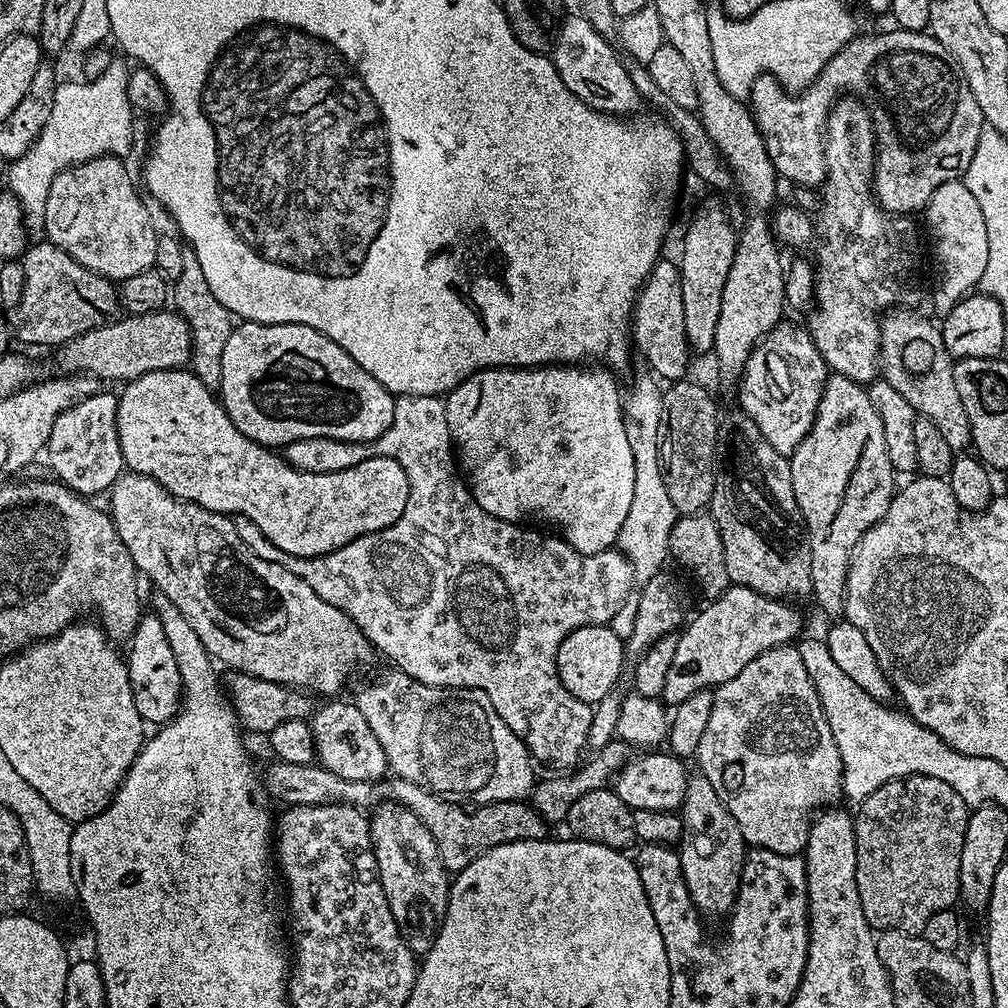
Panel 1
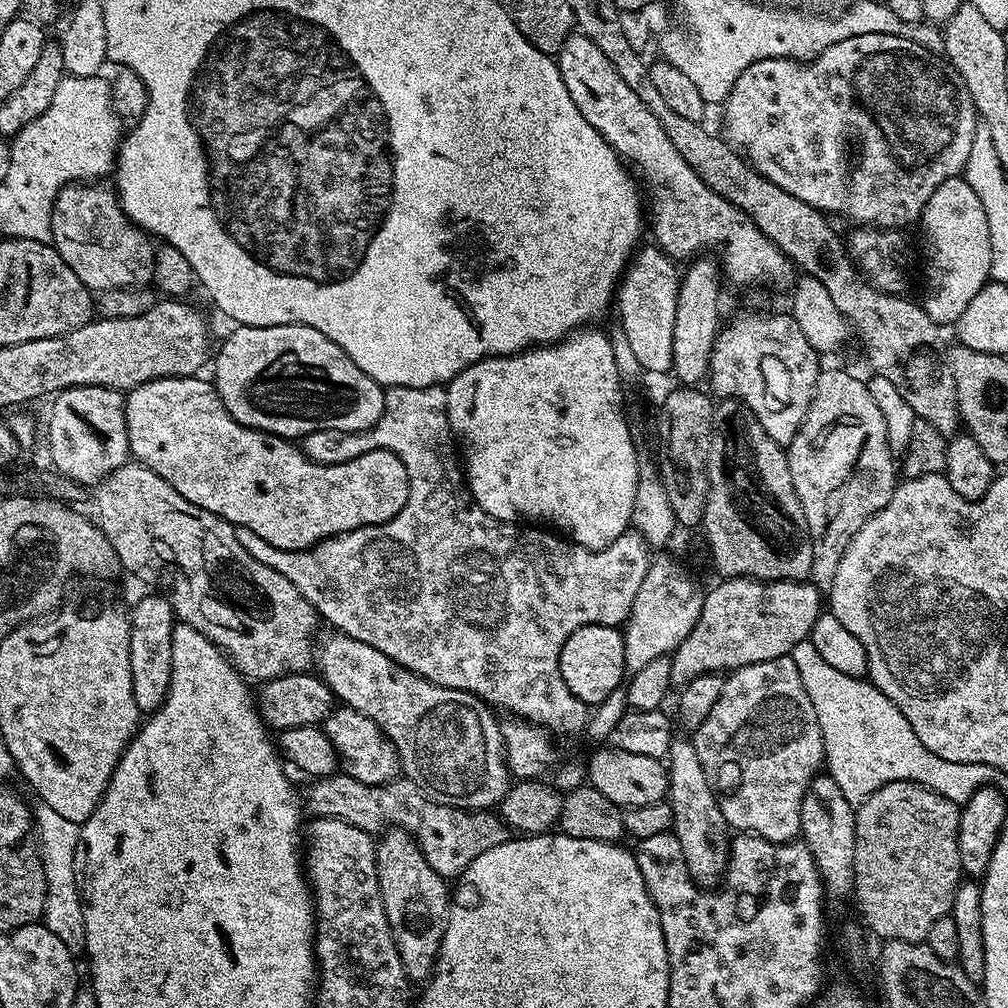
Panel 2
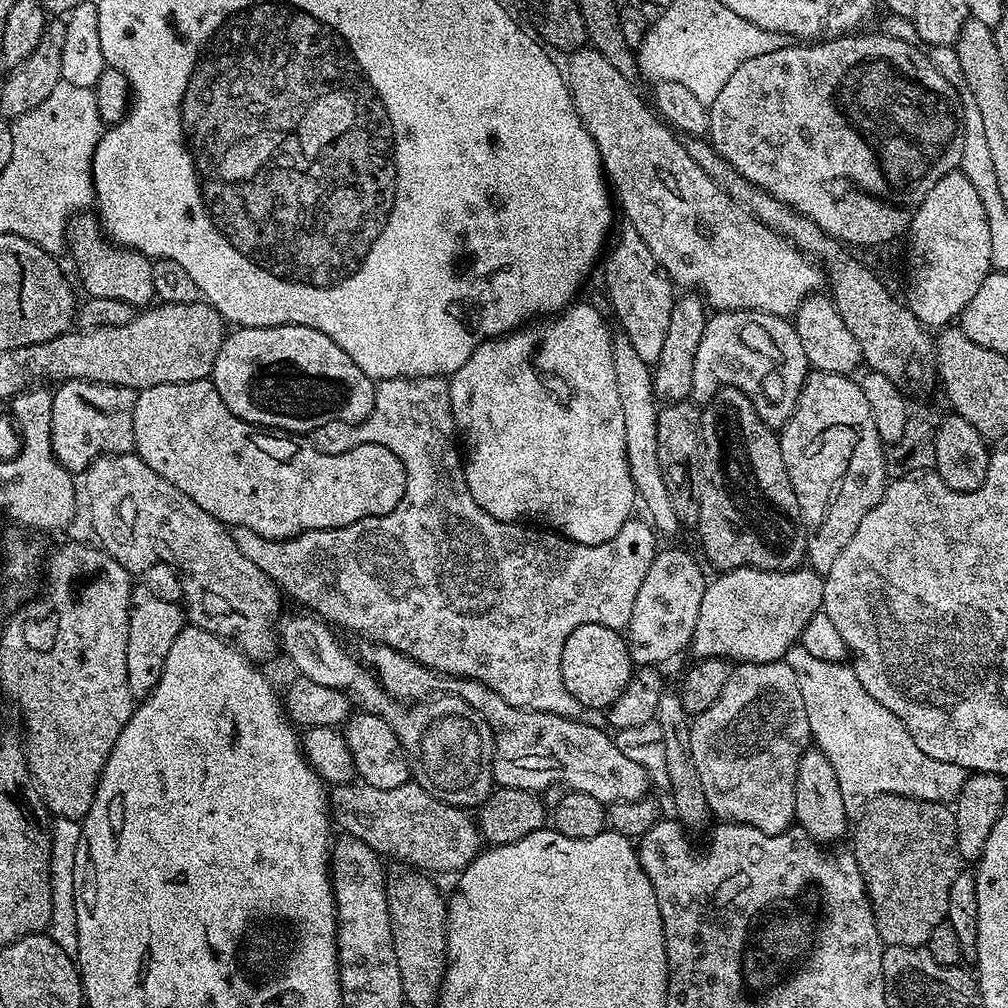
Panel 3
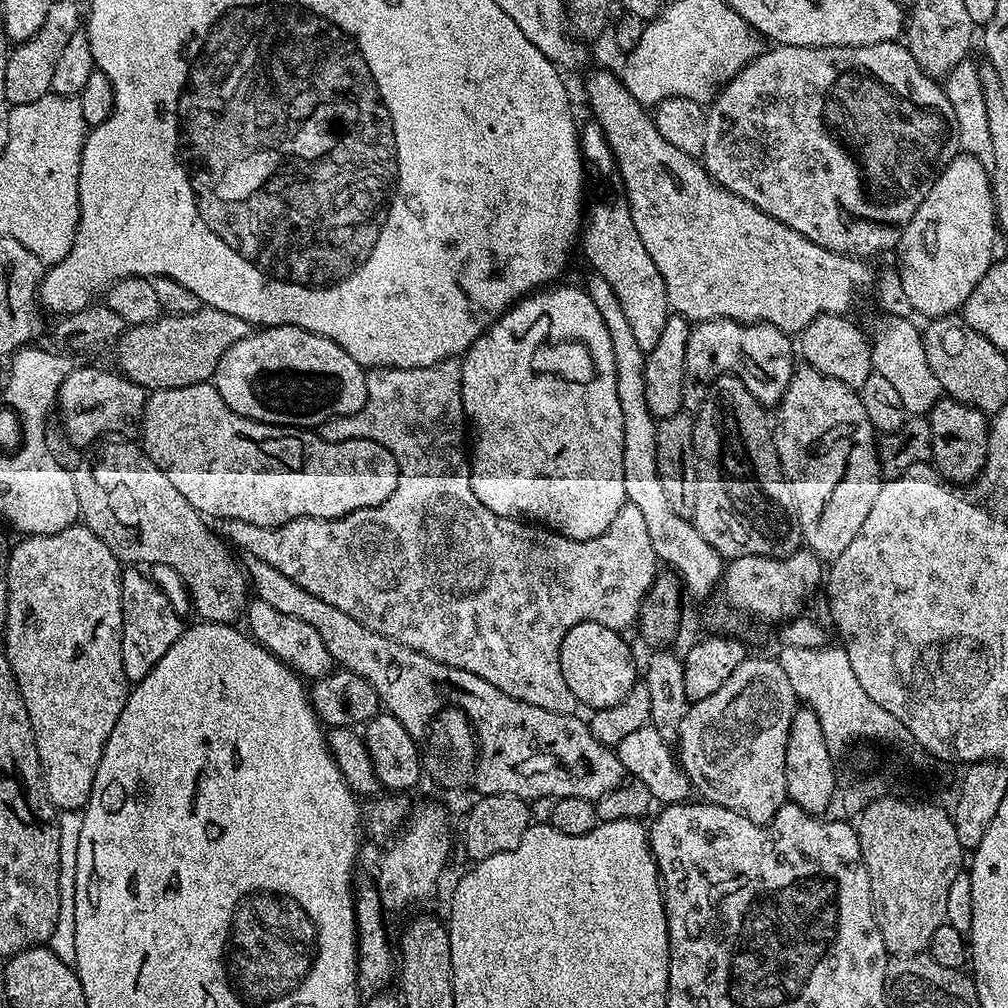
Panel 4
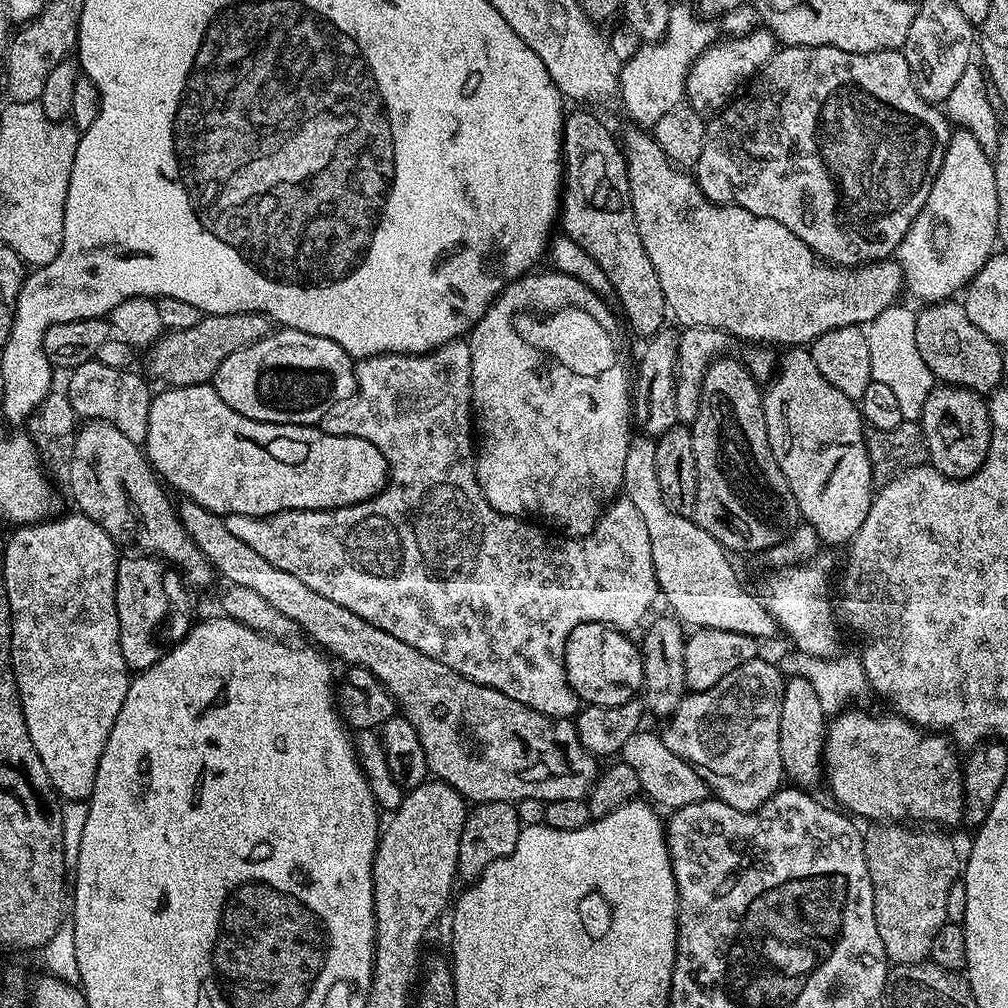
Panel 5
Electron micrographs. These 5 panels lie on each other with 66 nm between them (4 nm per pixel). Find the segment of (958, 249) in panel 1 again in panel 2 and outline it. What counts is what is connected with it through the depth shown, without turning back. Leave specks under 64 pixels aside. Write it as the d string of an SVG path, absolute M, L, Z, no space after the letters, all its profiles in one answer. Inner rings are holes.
M960 176L950 178L930 194L930 202L926 202L920 213L918 229L920 240L924 243L924 276L928 285L924 288L922 306L934 323L941 326L952 326L958 318L962 318L962 310L970 306L974 294L989 283L992 274L992 247L990 246L990 226L986 222L986 210L982 210L982 202L978 202L978 194L970 190L970 186Z

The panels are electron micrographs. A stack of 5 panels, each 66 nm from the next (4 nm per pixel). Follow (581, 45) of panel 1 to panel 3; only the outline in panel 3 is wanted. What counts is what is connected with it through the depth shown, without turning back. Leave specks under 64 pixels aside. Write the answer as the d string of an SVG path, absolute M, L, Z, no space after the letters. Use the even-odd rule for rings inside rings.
M583 46L573 51L567 58L569 60L568 68L566 64L566 79L568 88L572 91L572 101L576 103L576 113L579 114L580 120L586 126L588 133L594 138L596 149L600 151L600 163L603 164L607 179L614 189L615 199L618 201L619 207L620 204L624 207L624 212L628 215L627 223L634 230L638 230L642 242L646 242L646 246L650 246L650 254L654 254L654 258L658 258L658 262L666 270L666 274L672 279L673 285L677 289L695 290L704 297L709 309L718 312L765 312L766 314L774 314L785 318L791 317L802 307L805 300L821 291L820 283L823 285L826 277L820 265L805 256L800 249L795 248L783 236L779 236L777 232L770 230L770 226L758 222L756 216L751 216L746 210L742 210L742 206L738 206L738 202L731 200L712 181L710 174L706 174L706 170L702 170L702 166L698 166L698 162L694 162L694 158L690 158L685 141L661 121L659 115L650 107L649 101L647 104L636 93L635 87L637 85L633 81L622 78L622 74L618 74L618 70L614 70L614 66L610 66L610 62L606 62L606 58L602 58L602 54L597 48Z

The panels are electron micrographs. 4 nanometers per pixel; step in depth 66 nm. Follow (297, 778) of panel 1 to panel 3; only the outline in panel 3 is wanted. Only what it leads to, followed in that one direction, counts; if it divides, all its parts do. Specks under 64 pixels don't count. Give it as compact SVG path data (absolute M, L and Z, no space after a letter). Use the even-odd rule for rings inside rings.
M363 782L341 784L333 787L330 792L330 812L344 823L344 832L353 836L356 840L366 842L381 857L388 855L401 856L402 859L412 859L417 869L428 874L436 872L453 872L459 874L475 856L482 851L482 837L480 825L472 820L467 811L456 808L453 804L444 804L438 798L434 798L418 782L409 782L402 786L394 786L394 790L378 790L374 786Z

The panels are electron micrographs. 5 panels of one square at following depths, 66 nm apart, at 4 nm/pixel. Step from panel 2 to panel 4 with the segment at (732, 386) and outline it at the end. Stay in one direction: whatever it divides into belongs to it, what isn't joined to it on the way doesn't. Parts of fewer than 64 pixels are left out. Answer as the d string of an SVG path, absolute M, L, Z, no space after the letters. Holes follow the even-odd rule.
M701 320L690 334L690 342L686 346L686 370L682 386L683 411L694 414L702 406L708 393L708 386L719 376L736 376L754 394L759 404L775 406L786 394L790 386L790 378L794 371L794 340L789 333L778 330L769 324L739 324L737 320Z

